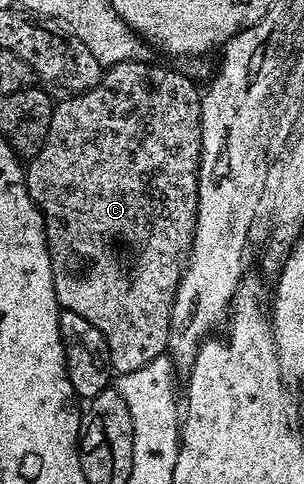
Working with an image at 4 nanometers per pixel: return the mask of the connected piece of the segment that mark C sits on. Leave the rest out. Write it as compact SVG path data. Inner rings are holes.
M152 61L120 62L108 67L101 75L101 83L82 94L66 97L66 102L58 101L53 107L51 129L47 131L47 140L43 140L43 148L39 148L36 156L28 159L25 172L25 183L29 189L31 200L41 212L45 220L45 239L49 245L51 268L55 280L55 296L62 310L76 312L90 324L95 324L99 332L103 332L103 340L107 340L107 348L111 352L111 364L117 374L135 372L135 368L143 368L143 364L151 364L160 354L169 348L169 325L171 324L171 308L177 285L181 283L181 272L185 269L187 251L193 241L193 229L197 223L197 169L201 159L201 95L202 91L185 74L177 70L168 70L165 66L152 66ZM116 242L126 242L133 253L133 267L125 278L125 266L117 258L109 254L101 254L97 258L97 267L86 278L79 278L74 267L73 257L77 250L97 250L101 245L113 246Z

